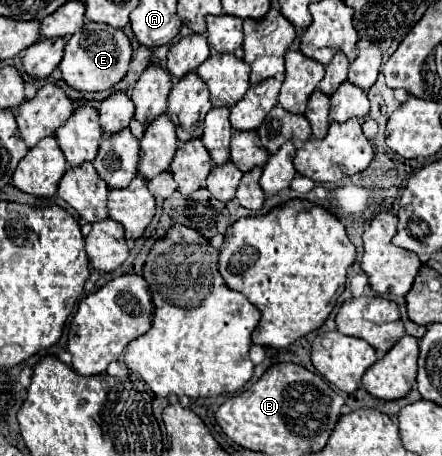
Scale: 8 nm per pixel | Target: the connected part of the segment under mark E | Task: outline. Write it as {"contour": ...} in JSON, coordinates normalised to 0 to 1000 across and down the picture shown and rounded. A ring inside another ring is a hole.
{"contour":[[[192,46],[183,68],[165,72],[147,99],[147,125],[133,138],[138,169],[165,195],[179,200],[233,200],[274,178],[287,160],[287,143],[296,134],[296,94],[292,81],[242,50]]]}

